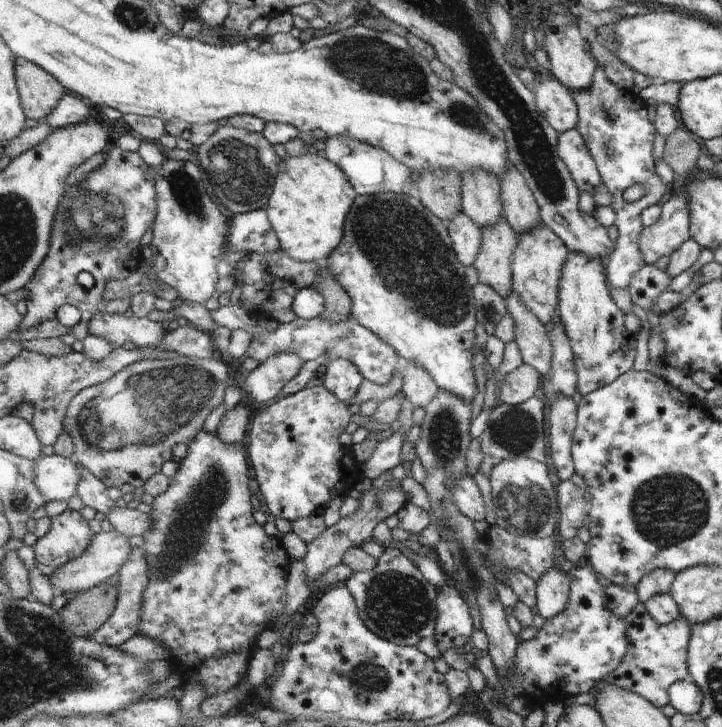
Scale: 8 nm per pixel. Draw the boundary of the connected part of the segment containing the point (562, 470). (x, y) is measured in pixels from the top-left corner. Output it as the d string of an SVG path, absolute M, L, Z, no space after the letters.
M561 396L551 404L548 435L551 441L552 462L561 482L571 480L576 472L572 446L577 423L578 405L573 402L573 398Z

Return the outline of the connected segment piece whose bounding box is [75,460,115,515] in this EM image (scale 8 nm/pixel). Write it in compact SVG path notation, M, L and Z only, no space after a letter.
M75 460L75 464L81 468L81 482L79 482L78 492L80 500L97 512L102 512L104 515L109 514L113 510L115 502L107 494L108 486L78 460Z

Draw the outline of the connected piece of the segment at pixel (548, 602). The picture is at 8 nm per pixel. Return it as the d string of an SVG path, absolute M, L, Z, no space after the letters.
M556 566L551 568L537 582L538 612L551 620L567 608L570 594L571 580L568 572L563 572Z

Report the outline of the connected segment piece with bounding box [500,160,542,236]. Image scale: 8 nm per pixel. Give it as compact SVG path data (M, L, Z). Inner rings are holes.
M509 160L507 174L500 175L502 186L503 214L507 222L515 228L518 236L527 230L537 228L542 222L542 214L523 174Z

